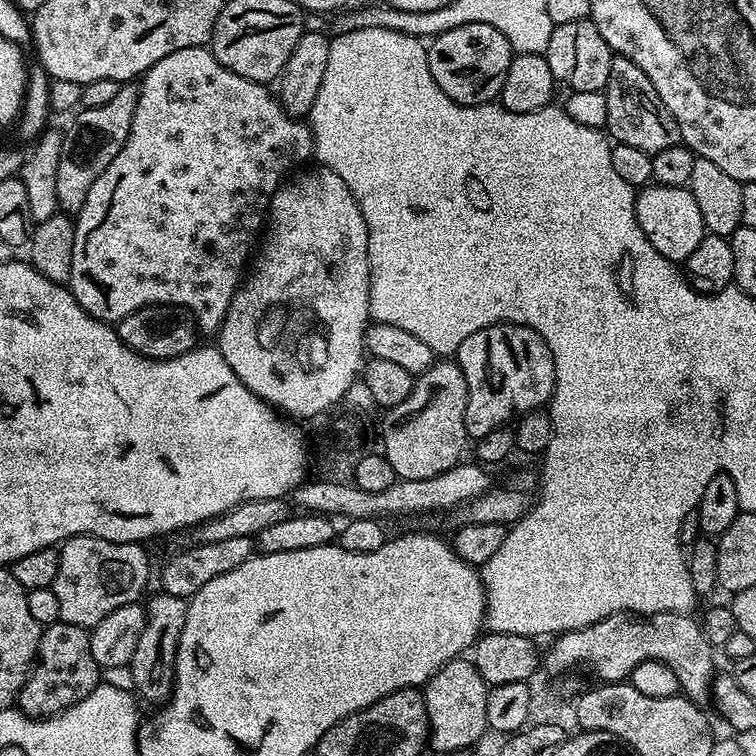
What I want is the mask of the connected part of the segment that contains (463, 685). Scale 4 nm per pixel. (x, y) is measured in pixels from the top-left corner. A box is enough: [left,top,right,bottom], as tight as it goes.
[423,658,489,752]

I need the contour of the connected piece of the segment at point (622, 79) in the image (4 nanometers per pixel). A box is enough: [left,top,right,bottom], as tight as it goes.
[603,55,681,154]

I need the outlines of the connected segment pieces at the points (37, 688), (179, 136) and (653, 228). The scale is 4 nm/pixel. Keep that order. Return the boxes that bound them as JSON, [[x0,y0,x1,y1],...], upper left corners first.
[[18,624,102,718],[67,47,313,334],[636,182,706,262]]

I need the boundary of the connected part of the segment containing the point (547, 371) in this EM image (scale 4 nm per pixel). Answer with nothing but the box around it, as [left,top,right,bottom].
[454,324,556,441]

